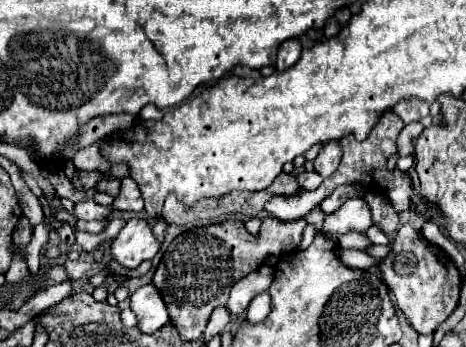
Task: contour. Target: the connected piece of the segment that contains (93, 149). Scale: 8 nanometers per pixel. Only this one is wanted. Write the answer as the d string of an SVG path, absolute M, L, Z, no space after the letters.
M92 144L92 146L84 148L82 152L78 152L72 158L72 164L78 170L100 170L100 172L110 170L110 164L104 162L104 158L100 156L100 144Z

